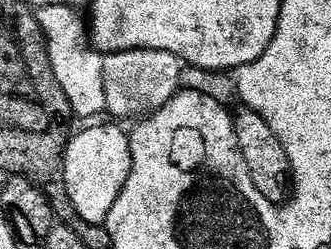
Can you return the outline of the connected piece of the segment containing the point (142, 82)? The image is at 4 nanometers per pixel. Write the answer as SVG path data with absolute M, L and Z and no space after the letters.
M141 47L137 51L116 51L113 55L105 55L102 63L103 87L106 89L105 111L113 114L112 118L117 121L137 121L152 115L161 107L166 107L182 86L183 64L171 53Z

